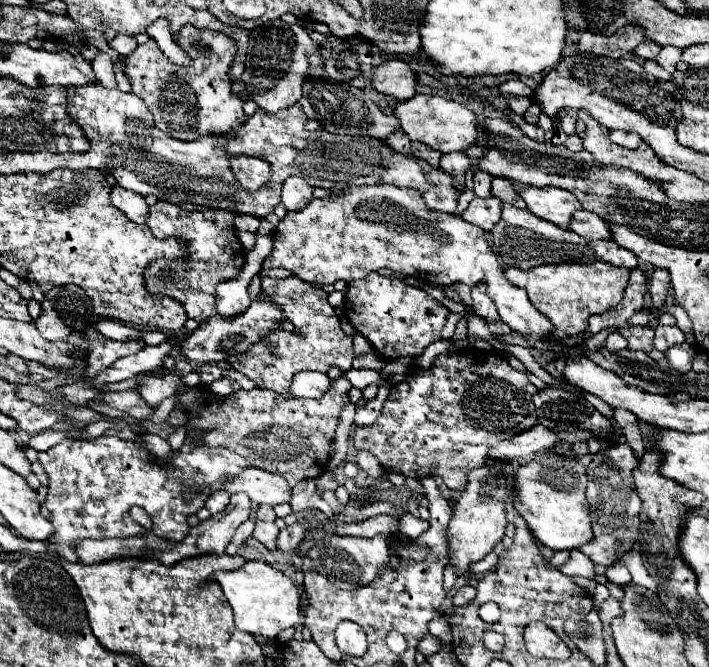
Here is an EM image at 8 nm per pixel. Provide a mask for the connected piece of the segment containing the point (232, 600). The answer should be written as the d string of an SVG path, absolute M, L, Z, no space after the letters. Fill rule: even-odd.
M247 562L243 568L217 572L215 580L221 584L227 602L235 612L235 628L249 632L253 636L277 638L285 628L297 628L303 622L301 604L303 598L295 582L291 582L283 572L275 570L265 562Z

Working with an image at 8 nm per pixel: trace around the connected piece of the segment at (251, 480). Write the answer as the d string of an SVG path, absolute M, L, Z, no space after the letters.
M249 466L241 470L241 476L225 480L223 490L235 494L245 492L255 504L277 506L291 500L291 486L277 474Z

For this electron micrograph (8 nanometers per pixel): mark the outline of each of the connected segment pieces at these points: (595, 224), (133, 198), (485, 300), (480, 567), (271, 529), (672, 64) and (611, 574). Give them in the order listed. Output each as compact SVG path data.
M587 210L575 212L569 228L575 234L579 234L581 238L585 238L585 240L609 240L611 238L611 234L609 234L609 222L603 220L603 218L599 218L593 212L587 212Z
M113 186L111 190L111 202L121 208L121 212L127 214L129 220L133 222L145 222L147 220L147 212L149 212L149 206L145 202L145 198L141 194L135 194L135 192L129 192L121 186Z
M477 284L477 288L471 288L471 296L473 296L473 310L477 316L489 318L489 320L499 320L497 308L493 308L493 302L485 294L485 284Z
M491 552L491 554L487 554L483 560L479 560L477 564L471 564L471 568L469 568L469 570L471 570L473 574L479 574L479 572L489 572L489 570L497 564L497 558L499 558L499 556L497 556L495 552Z
M257 520L253 538L257 538L269 550L277 550L277 532L279 532L279 528L273 522L261 522L261 520Z
M665 46L665 48L661 48L661 52L657 54L657 58L655 58L655 62L659 62L667 72L675 72L675 68L677 68L677 62L681 60L681 54L683 54L683 50L679 50L679 48L675 48L675 46Z
M611 564L605 574L613 584L627 584L631 580L631 574L625 564Z

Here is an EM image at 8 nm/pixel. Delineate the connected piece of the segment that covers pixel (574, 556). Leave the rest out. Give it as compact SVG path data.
M573 550L569 562L567 562L565 566L561 566L559 570L561 570L563 574L567 574L567 576L579 574L579 576L585 576L585 578L589 578L589 580L595 580L595 578L597 578L595 564L589 562L589 558L587 558L581 550Z

